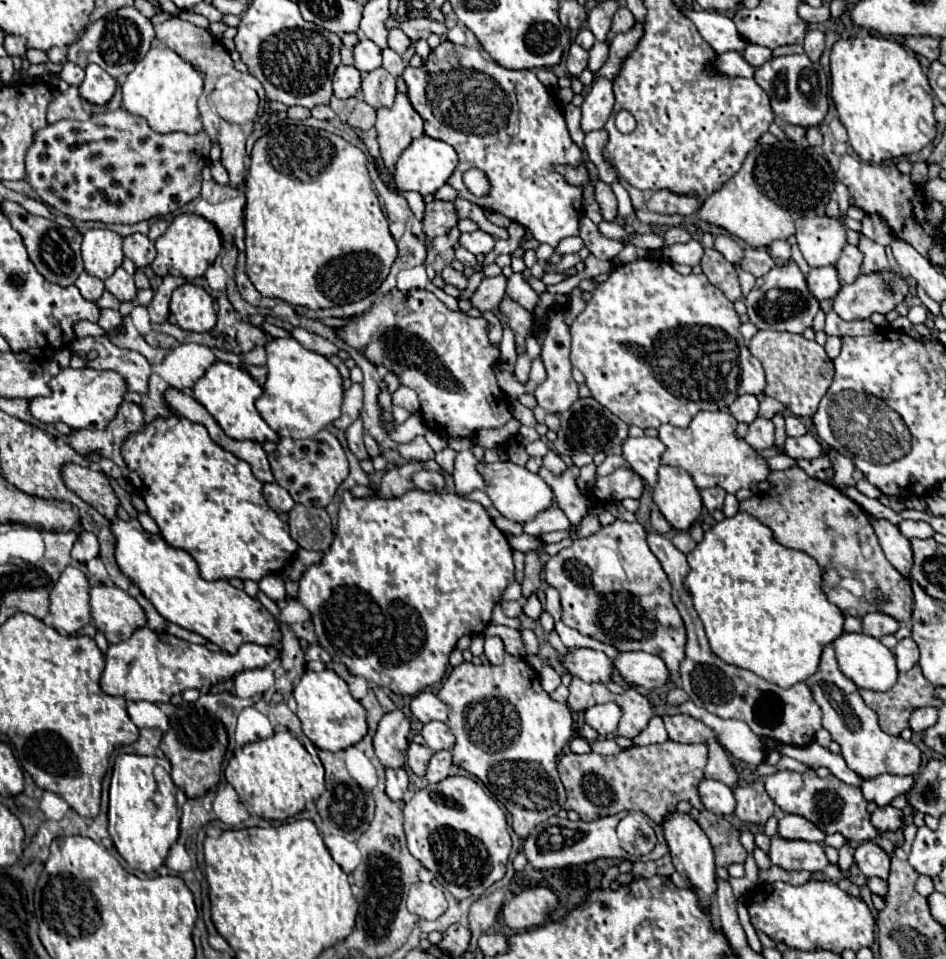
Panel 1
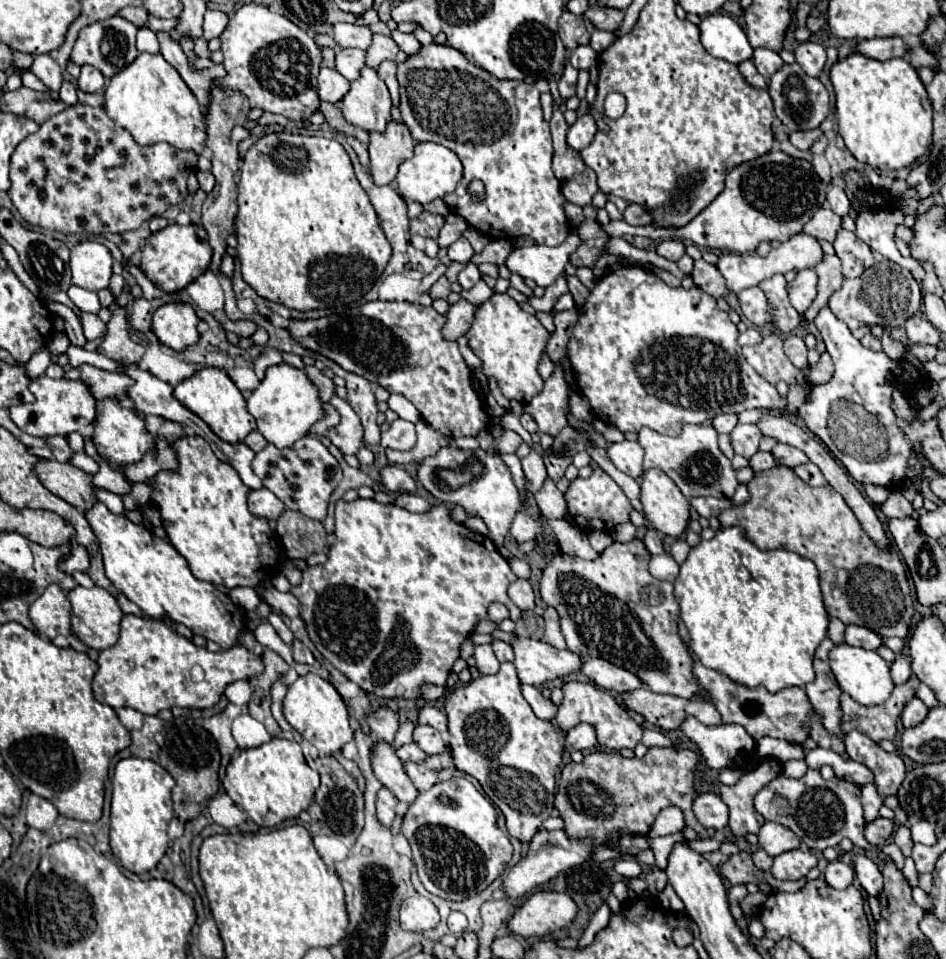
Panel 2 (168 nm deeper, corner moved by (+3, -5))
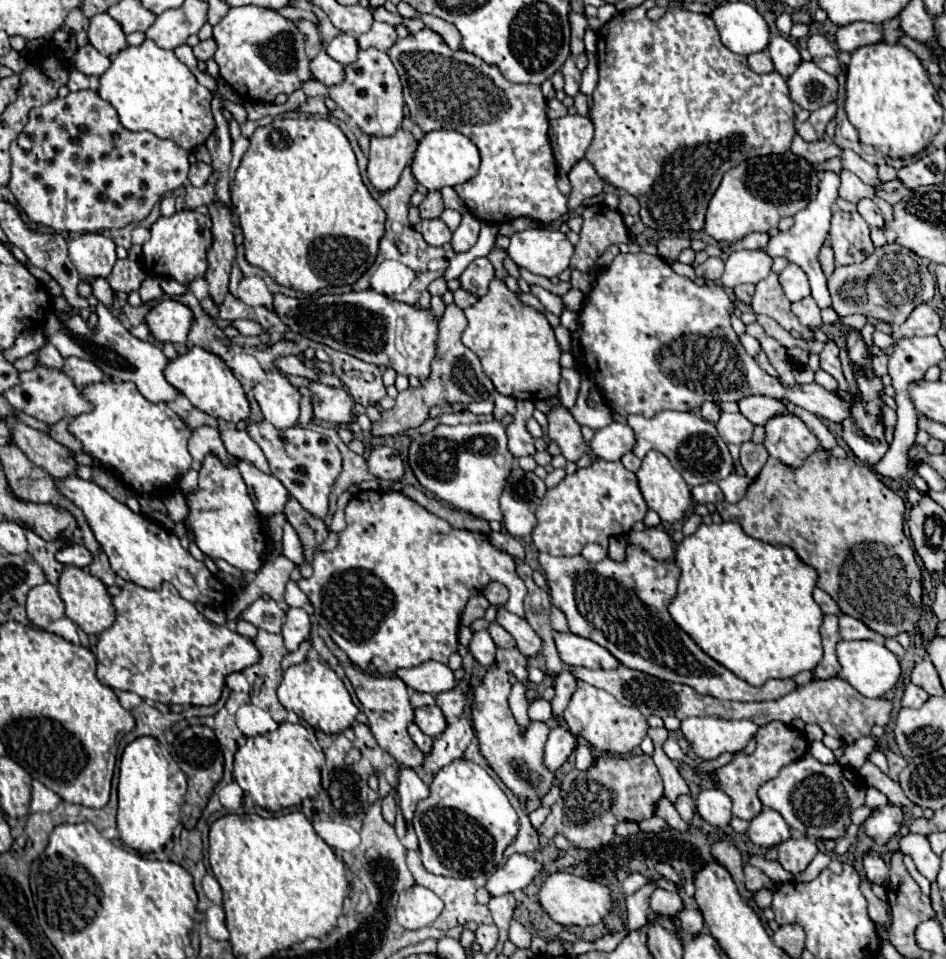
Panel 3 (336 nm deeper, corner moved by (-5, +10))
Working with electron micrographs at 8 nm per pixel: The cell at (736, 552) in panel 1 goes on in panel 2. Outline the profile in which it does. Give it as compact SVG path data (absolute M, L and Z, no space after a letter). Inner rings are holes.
M743 527L719 529L713 539L691 547L675 579L675 597L691 635L689 649L705 667L747 687L763 685L771 693L793 685L803 687L815 679L813 655L827 637L829 613L823 605L817 567L811 559L783 549L761 551L745 537Z

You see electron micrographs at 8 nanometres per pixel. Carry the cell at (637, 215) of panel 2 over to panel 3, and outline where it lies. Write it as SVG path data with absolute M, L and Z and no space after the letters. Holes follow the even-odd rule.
M619 194L619 212L621 214L631 214L637 216L639 214L639 202L635 200L635 196L631 194Z

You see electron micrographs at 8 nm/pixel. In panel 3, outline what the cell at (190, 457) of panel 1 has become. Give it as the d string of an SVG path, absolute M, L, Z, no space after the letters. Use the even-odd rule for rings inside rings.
M211 454L205 456L203 468L199 472L197 490L199 492L187 498L187 504L189 504L187 520L191 524L191 530L195 534L195 544L199 546L199 550L205 556L221 558L227 564L247 574L255 574L263 564L263 556L267 550L267 534L259 526L259 516L255 512L253 500L247 492L243 478L239 476L237 466L231 464L229 468L225 468L217 456L211 456ZM203 492L211 492L209 502L197 502L197 498Z

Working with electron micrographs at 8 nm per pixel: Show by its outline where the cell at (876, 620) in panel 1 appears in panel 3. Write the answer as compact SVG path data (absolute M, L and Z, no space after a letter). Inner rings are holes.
M847 614L839 616L839 634L843 640L875 640L875 642L883 640L879 634L869 630L863 622L859 622Z

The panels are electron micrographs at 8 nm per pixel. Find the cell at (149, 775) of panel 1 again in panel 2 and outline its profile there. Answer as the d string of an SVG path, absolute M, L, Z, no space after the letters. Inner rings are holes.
M127 757L115 765L112 779L111 818L109 824L110 848L119 863L131 873L151 871L169 847L169 821L173 819L171 791L173 777L155 761Z

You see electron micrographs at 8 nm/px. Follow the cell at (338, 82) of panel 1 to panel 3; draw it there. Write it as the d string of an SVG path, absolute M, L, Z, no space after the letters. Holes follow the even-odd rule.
M321 50L311 62L311 74L315 80L323 82L325 86L335 86L343 80L343 66Z

